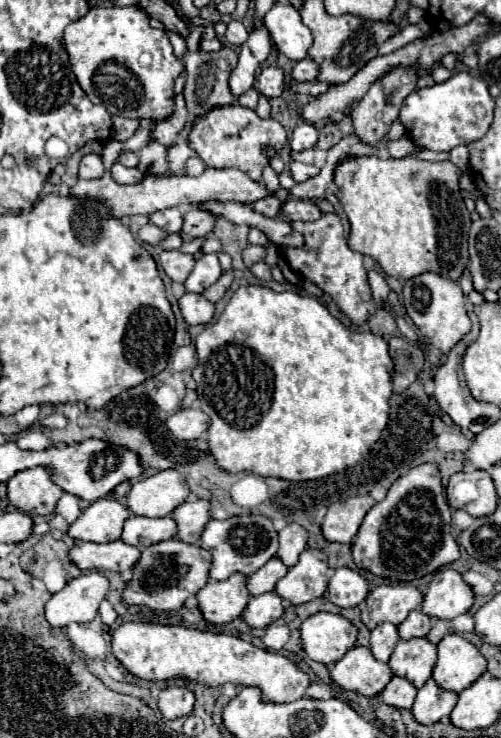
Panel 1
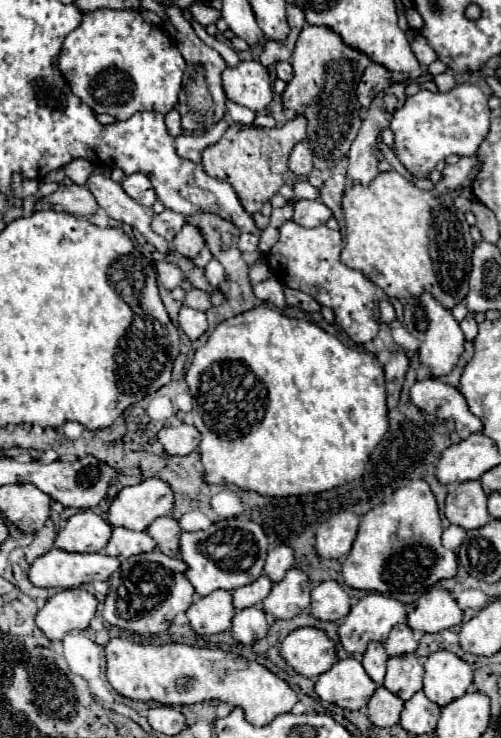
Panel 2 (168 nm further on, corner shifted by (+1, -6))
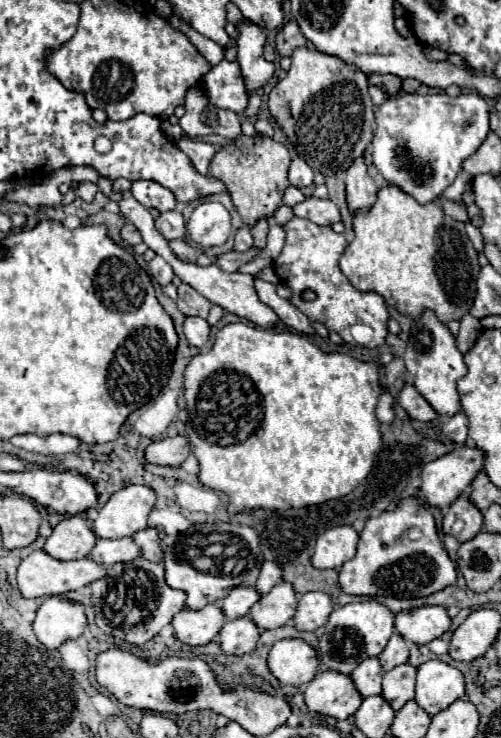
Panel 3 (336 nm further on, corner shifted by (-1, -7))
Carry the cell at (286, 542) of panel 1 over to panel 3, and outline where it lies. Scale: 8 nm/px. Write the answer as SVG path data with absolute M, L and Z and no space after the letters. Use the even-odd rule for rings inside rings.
M264 561L262 571L260 571L260 577L258 577L258 581L256 581L254 587L258 589L258 593L266 595L278 581L282 581L280 565L278 565L278 563L268 563L268 561Z

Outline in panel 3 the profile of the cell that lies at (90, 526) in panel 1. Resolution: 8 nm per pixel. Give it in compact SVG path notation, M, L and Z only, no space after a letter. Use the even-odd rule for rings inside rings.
M74 515L74 517L62 519L54 527L54 533L46 539L44 551L60 561L82 559L90 555L96 541L98 537L88 525L88 521L80 515Z

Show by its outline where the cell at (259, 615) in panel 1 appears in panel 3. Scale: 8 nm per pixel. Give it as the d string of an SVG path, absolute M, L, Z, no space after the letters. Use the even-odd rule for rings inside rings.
M250 617L226 621L220 631L220 647L226 655L250 653L260 639L260 629Z

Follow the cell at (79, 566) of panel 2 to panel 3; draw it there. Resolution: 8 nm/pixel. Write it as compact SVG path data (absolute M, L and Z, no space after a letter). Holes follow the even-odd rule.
M34 551L18 567L18 587L24 597L52 597L52 595L64 595L68 591L76 591L106 575L108 575L108 569L96 563L94 559L84 557L76 561L60 561L50 557L46 551Z

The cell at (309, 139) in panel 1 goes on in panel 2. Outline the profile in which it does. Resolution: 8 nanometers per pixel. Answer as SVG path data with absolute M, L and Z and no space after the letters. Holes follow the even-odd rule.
M304 142L296 144L292 154L290 154L290 162L288 168L296 174L296 176L308 176L312 172L312 154L308 150L308 146Z

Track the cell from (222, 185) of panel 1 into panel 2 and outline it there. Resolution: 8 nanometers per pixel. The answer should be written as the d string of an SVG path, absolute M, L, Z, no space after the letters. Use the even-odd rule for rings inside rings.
M60 184L60 188L54 194L42 196L40 200L50 206L60 206L64 208L64 212L78 216L90 216L98 206L92 192L86 186L78 186L78 184L70 184L70 186Z

